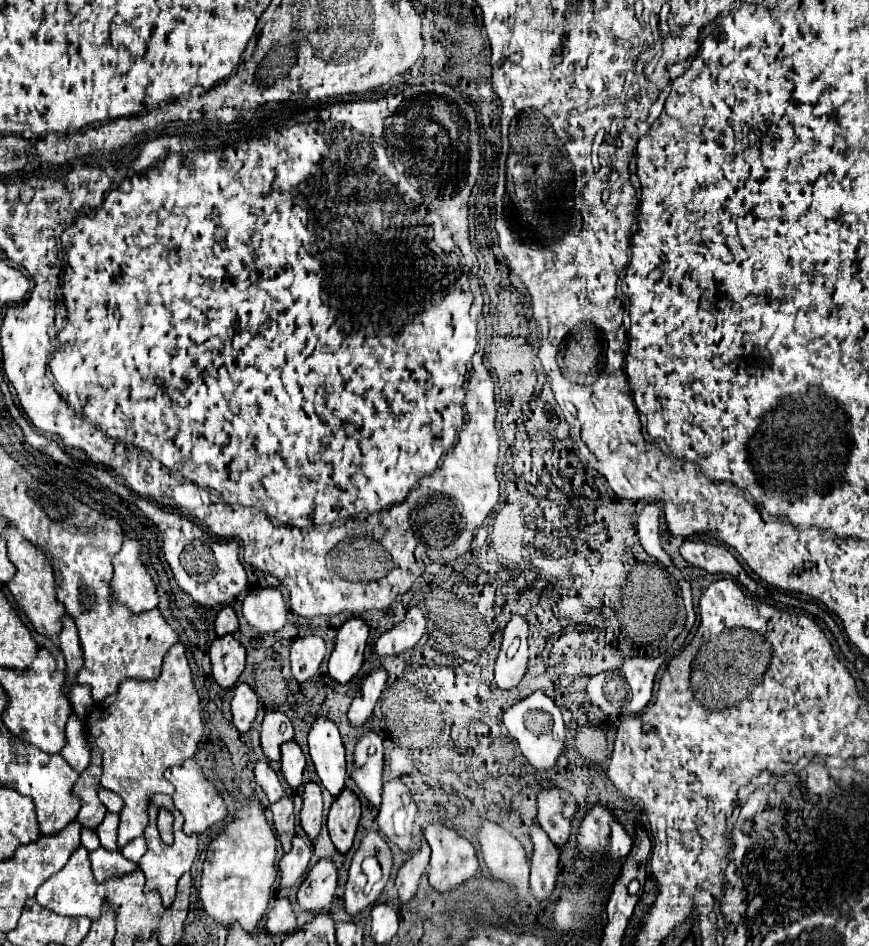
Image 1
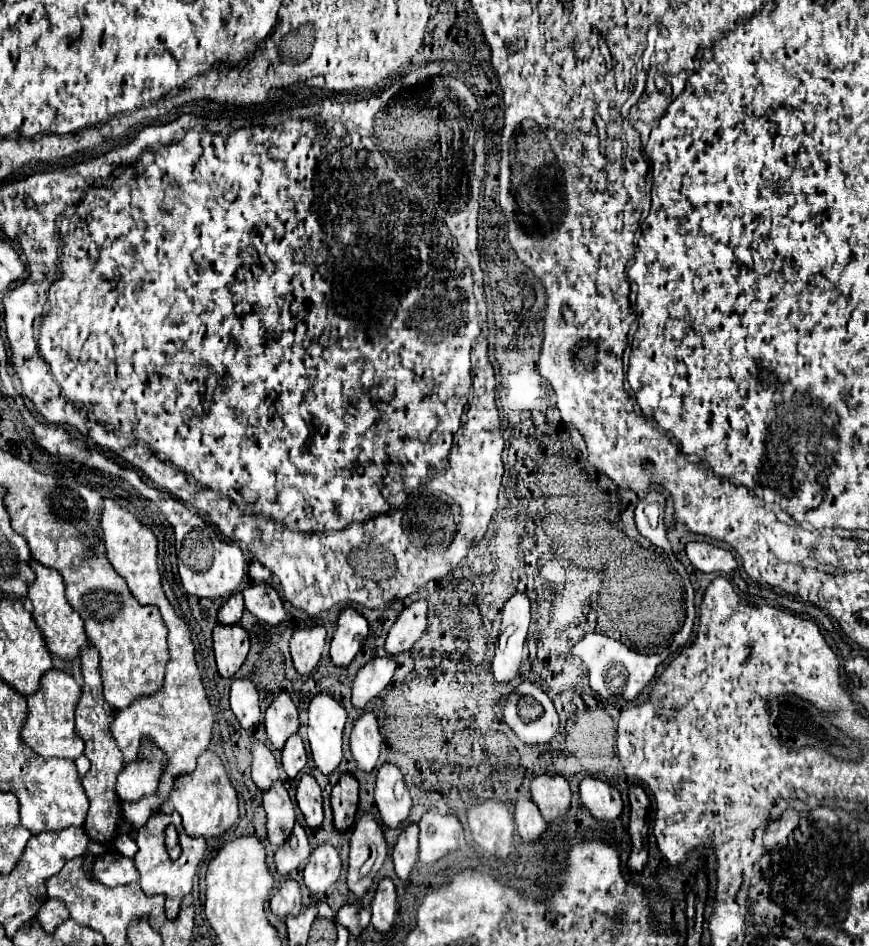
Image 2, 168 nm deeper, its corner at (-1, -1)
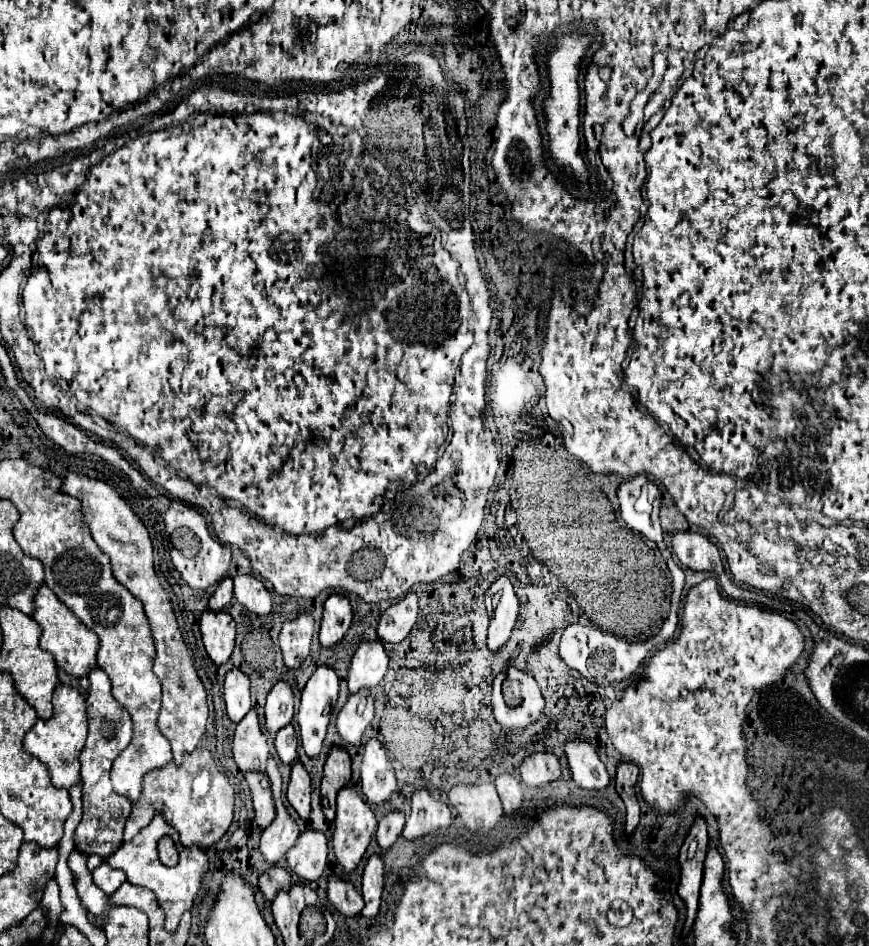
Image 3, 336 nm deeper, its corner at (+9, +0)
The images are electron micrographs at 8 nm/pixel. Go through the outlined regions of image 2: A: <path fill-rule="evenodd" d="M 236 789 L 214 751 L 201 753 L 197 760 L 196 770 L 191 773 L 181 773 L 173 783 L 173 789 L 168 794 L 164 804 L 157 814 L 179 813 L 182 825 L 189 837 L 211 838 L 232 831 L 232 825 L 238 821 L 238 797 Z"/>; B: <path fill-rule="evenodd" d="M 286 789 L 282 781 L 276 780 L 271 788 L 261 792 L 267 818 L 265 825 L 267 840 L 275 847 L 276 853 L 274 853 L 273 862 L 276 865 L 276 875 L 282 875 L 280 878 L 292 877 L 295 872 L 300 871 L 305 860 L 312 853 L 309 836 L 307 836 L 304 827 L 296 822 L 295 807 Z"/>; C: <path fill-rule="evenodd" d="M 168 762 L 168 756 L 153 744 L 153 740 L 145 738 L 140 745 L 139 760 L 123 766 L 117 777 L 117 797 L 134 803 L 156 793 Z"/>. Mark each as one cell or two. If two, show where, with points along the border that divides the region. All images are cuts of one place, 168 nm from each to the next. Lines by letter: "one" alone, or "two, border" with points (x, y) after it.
A: one
B: two, border (295, 821), (287, 838), (275, 848)
C: one

